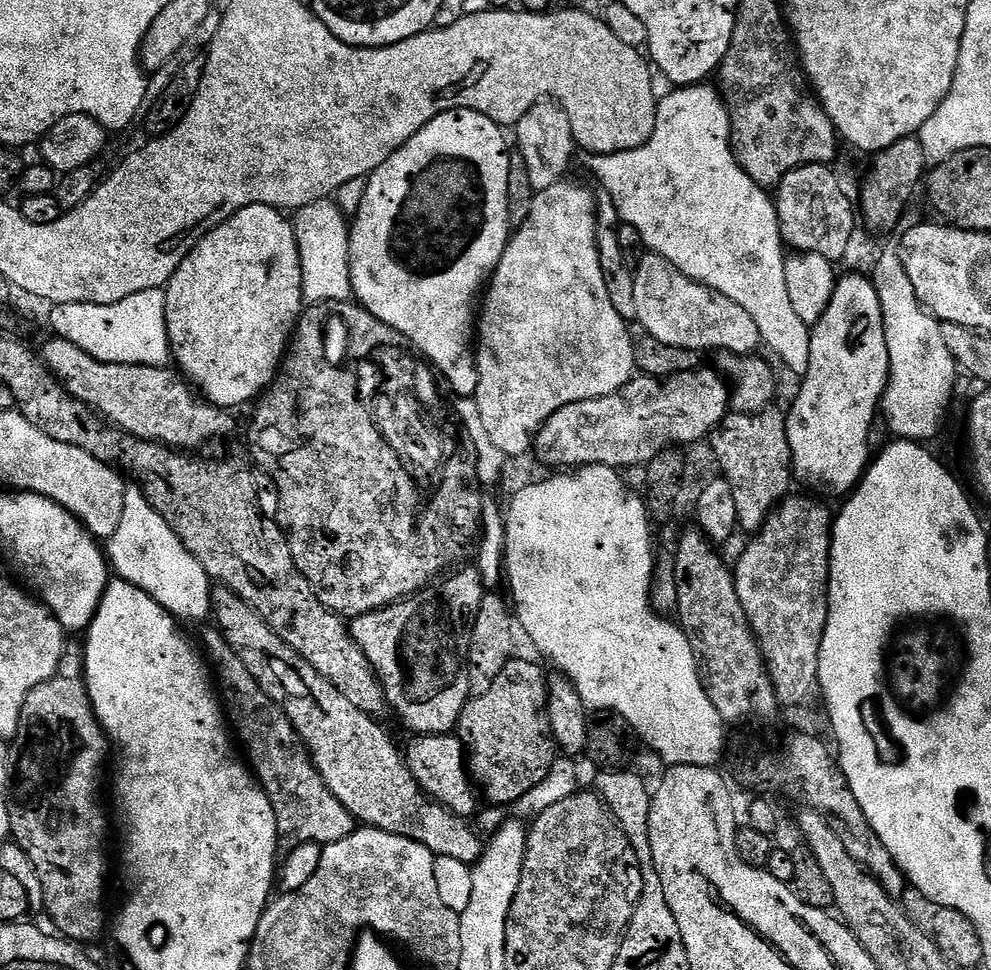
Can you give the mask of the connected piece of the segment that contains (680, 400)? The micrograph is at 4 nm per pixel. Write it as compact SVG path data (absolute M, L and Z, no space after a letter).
M701 366L695 372L683 372L677 376L646 376L637 375L626 386L622 386L622 390L618 390L614 394L606 394L602 398L590 398L582 402L574 402L570 406L562 406L562 410L558 410L554 414L550 414L550 418L546 418L543 426L536 431L534 441L534 456L537 456L544 464L549 464L552 470L576 470L585 464L605 464L617 470L625 470L624 468L632 468L635 464L639 466L647 466L651 460L658 454L662 454L667 448L673 446L684 446L680 444L696 444L700 439L711 437L712 429L724 421L724 417L730 412L730 388L726 383L725 377L719 371L710 369L707 366Z

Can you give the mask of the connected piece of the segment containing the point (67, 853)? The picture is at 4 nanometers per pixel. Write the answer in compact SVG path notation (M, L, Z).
M69 647L60 662L60 670L46 682L34 686L22 706L20 715L20 729L16 731L14 741L14 779L8 798L8 809L10 810L10 826L12 827L12 840L34 862L34 870L38 870L38 882L42 882L42 894L44 895L43 911L48 912L52 924L61 937L75 942L80 946L88 946L91 940L96 940L104 932L104 867L108 864L108 856L104 853L104 835L108 832L108 820L104 817L104 808L100 805L100 775L104 772L104 759L110 756L110 741L104 735L104 727L96 720L92 709L92 703L88 697L88 687L84 685L84 658L79 647Z

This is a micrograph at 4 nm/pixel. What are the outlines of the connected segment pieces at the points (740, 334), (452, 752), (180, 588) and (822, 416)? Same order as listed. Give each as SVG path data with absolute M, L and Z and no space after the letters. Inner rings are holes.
M649 251L634 271L634 299L638 305L635 323L654 334L658 342L701 354L733 352L735 356L747 356L761 347L758 325L742 306L687 277L658 253Z
M443 732L442 734L426 734L421 736L419 734L411 737L409 742L406 759L408 762L408 769L410 774L414 774L414 778L419 786L428 796L439 802L444 808L449 808L454 814L463 816L465 818L472 818L477 815L478 805L476 806L476 796L478 800L478 792L474 787L474 781L468 771L466 757L464 755L464 744L459 738L459 735L449 734Z
M128 486L124 490L124 509L118 530L106 540L106 555L111 571L119 579L148 592L177 621L209 619L212 611L212 593L208 571L186 550L174 530L150 506L143 488Z
M841 275L836 281L836 289L830 298L830 306L826 306L826 314L816 324L811 325L810 340L810 364L809 370L803 376L801 382L801 393L793 401L792 407L786 412L786 434L790 442L790 454L792 455L792 474L797 481L800 480L813 493L824 496L840 496L844 498L855 489L864 477L864 472L870 463L870 452L868 456L868 439L872 436L872 423L876 420L876 412L881 411L884 392L888 388L888 371L890 370L890 354L886 350L886 330L884 329L884 319L882 318L882 302L878 302L876 287L872 284L867 275L864 276L844 276Z

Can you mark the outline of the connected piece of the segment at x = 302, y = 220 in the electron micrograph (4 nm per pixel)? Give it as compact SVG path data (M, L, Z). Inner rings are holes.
M330 198L312 202L297 209L292 218L302 266L303 296L307 305L321 304L322 301L349 301L353 297L349 264L350 226L333 202Z

